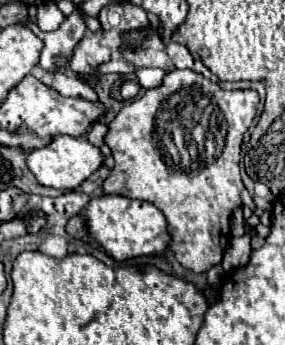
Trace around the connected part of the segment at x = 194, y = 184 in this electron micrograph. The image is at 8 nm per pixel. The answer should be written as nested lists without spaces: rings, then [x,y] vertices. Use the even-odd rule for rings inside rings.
[[[174,69],[164,75],[162,85],[146,89],[142,95],[132,99],[132,103],[124,105],[108,125],[108,133],[104,135],[104,141],[112,149],[114,157],[112,173],[104,181],[104,193],[118,193],[156,205],[164,213],[168,223],[168,247],[172,249],[176,261],[194,273],[202,273],[218,265],[224,251],[228,249],[230,217],[238,207],[242,207],[240,191],[244,189],[244,183],[240,177],[240,147],[244,133],[256,117],[258,103],[260,97],[252,89],[224,91],[216,83],[190,69]],[[198,83],[206,87],[204,93],[210,95],[212,103],[216,103],[224,115],[226,143],[222,145],[222,151],[214,157],[214,161],[206,161],[202,167],[196,169],[186,169],[182,165],[172,165],[166,161],[168,157],[156,137],[156,113],[160,109],[160,103],[166,101],[170,95],[182,89],[190,89]]]

